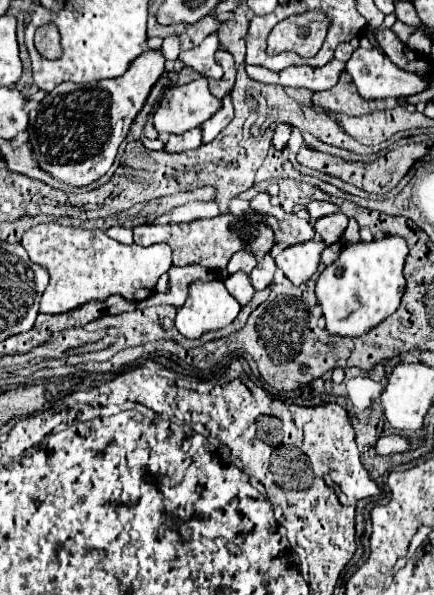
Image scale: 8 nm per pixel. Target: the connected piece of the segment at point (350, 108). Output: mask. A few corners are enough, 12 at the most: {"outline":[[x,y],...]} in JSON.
{"outline":[[351,76],[325,92],[313,92],[313,104],[327,112],[363,116],[391,110],[397,100],[367,102]]}

